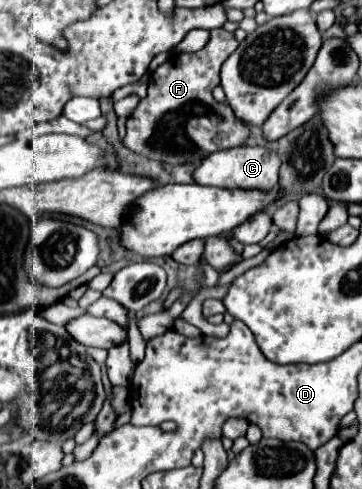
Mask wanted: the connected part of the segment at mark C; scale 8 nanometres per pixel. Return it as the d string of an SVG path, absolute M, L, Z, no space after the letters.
M239 146L221 152L213 152L207 156L193 172L193 180L199 186L217 186L217 188L241 188L241 190L261 190L271 192L277 188L281 160L273 150L265 150L259 146Z

